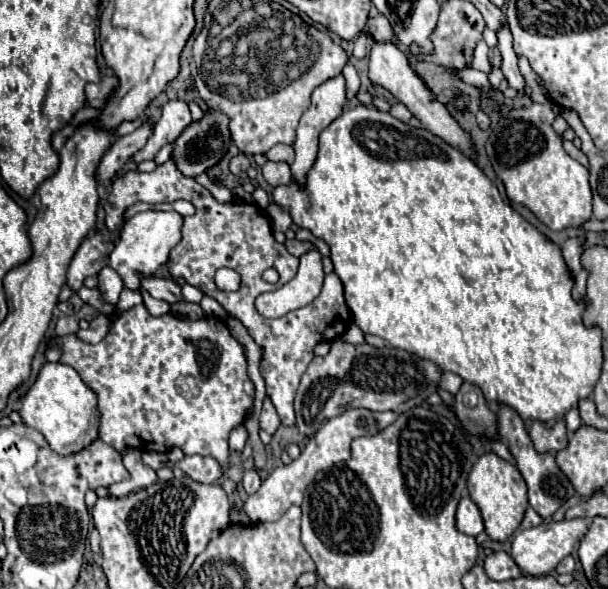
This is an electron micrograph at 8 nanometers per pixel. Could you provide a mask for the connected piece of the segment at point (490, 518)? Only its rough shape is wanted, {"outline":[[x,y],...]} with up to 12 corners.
{"outline":[[495,453],[473,465],[467,485],[485,533],[507,541],[529,507],[515,465]]}

